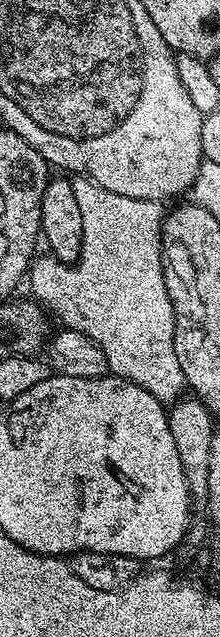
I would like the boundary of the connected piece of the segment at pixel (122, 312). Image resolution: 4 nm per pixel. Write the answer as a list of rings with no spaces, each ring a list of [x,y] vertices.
[[[74,177],[70,179],[72,189],[76,193],[76,202],[80,205],[80,217],[84,220],[84,233],[82,234],[82,251],[78,255],[76,263],[62,263],[55,255],[49,253],[39,254],[31,262],[28,268],[28,283],[30,279],[30,291],[33,302],[38,303],[55,320],[62,322],[63,328],[84,333],[100,349],[106,358],[106,365],[109,374],[117,375],[119,379],[127,379],[140,389],[152,393],[152,397],[159,399],[162,404],[170,405],[175,402],[187,390],[184,369],[180,369],[180,361],[176,361],[176,345],[174,344],[174,306],[168,297],[168,291],[164,285],[164,275],[162,273],[162,221],[164,218],[163,204],[156,199],[137,199],[136,197],[120,197],[120,193],[112,193],[104,189],[98,183],[93,183],[85,177]]]

